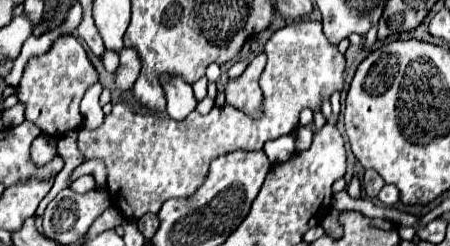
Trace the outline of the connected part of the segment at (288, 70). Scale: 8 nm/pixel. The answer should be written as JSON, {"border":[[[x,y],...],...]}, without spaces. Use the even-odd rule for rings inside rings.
{"border":[[[293,21],[285,25],[283,29],[275,31],[273,37],[265,45],[267,53],[267,67],[261,75],[261,89],[265,95],[265,113],[261,119],[251,119],[243,111],[225,105],[225,109],[213,107],[211,113],[199,115],[193,111],[187,119],[175,121],[157,117],[153,113],[135,113],[133,109],[117,103],[113,111],[105,117],[105,123],[95,131],[81,131],[79,139],[89,145],[93,151],[93,157],[103,159],[107,167],[107,189],[113,199],[113,205],[125,215],[125,217],[141,217],[145,213],[157,213],[161,205],[167,199],[189,199],[205,181],[209,173],[209,165],[213,159],[227,155],[237,149],[257,151],[263,149],[263,143],[267,139],[277,139],[283,135],[293,133],[299,127],[299,113],[301,109],[309,107],[313,111],[319,111],[323,101],[329,99],[335,91],[343,91],[345,79],[345,55],[337,49],[337,45],[329,43],[323,33],[321,21]]]}

